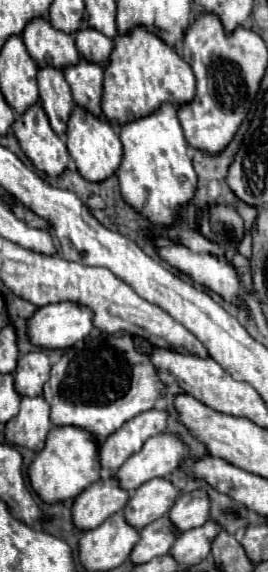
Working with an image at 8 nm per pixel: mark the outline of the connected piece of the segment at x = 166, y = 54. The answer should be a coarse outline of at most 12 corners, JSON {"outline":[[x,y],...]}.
{"outline":[[139,27],[115,37],[103,117],[131,123],[195,97],[179,53]]}

